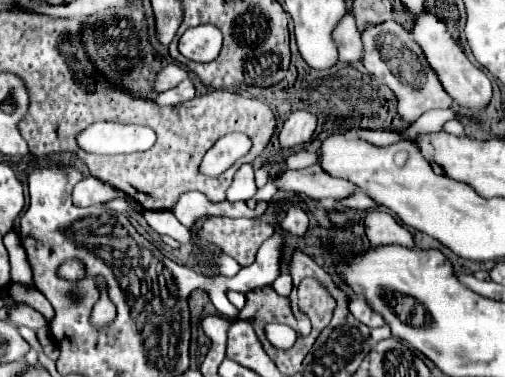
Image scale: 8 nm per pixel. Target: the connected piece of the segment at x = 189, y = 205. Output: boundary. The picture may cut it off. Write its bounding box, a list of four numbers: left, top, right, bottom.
[169,191,269,228]

